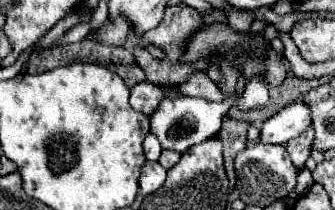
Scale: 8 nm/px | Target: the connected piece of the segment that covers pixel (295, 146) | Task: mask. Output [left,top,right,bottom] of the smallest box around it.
[286,127,314,169]

